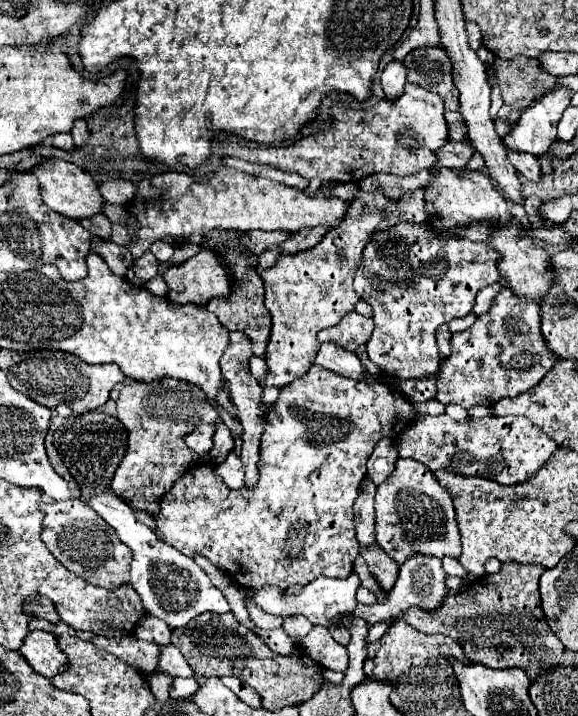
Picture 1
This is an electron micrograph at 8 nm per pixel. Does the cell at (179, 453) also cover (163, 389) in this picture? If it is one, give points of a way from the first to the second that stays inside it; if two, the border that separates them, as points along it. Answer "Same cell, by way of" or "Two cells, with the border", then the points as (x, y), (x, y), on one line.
Same cell, by way of (167, 438)

